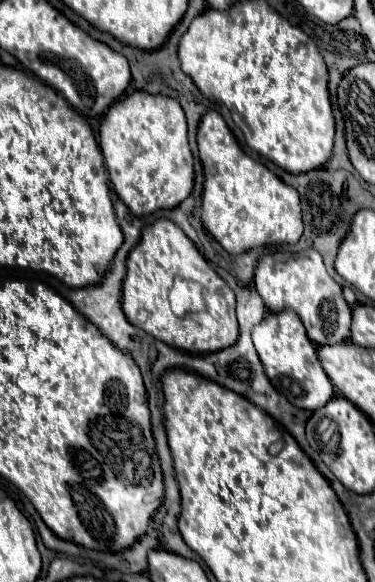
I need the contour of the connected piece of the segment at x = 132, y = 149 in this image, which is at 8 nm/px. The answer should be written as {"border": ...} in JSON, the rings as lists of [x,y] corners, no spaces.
{"border":[[[135,91],[111,105],[99,127],[99,147],[115,193],[137,217],[157,209],[175,209],[193,191],[187,119],[179,101],[171,97]]]}

